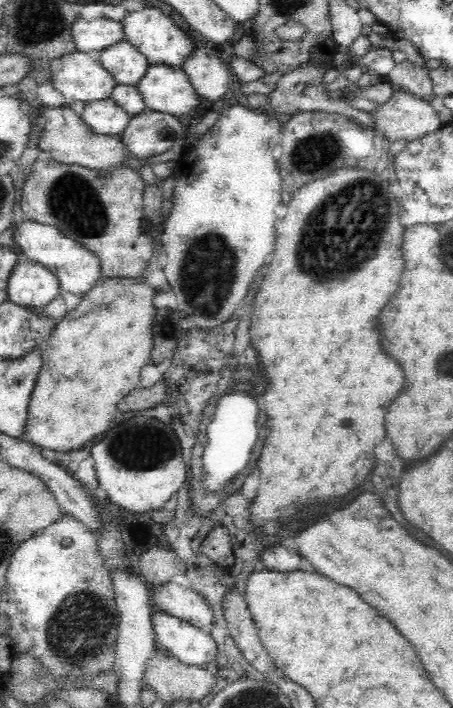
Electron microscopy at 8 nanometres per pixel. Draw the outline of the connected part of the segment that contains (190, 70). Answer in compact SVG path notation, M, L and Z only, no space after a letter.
M201 43L198 50L182 64L196 92L210 102L224 98L234 83L226 62L210 46Z

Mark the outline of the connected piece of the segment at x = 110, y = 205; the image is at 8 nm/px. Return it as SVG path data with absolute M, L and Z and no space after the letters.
M48 153L48 158L38 158L38 162L34 164L33 172L27 177L22 193L22 202L18 202L19 210L23 212L26 220L30 220L39 224L52 225L55 228L59 228L64 235L82 243L85 247L88 247L99 259L100 259L100 272L101 277L114 278L114 276L122 276L123 278L138 278L141 276L143 270L148 266L151 258L156 254L158 248L158 236L155 233L154 226L151 224L144 212L143 196L144 188L148 185L138 172L130 170L130 168L121 167L118 172L96 172L96 170L88 170L88 168L82 168L78 164L60 164L56 160L50 158L51 154Z

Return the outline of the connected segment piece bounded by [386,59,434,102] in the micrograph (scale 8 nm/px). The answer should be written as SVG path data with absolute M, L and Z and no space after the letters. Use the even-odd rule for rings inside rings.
M404 59L387 75L389 80L396 88L408 92L415 97L421 97L430 102L433 94L433 81L429 77L427 68L420 68L414 62Z

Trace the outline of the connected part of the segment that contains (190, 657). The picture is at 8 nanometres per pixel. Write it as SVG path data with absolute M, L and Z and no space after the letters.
M153 612L153 632L158 648L186 666L205 668L219 656L215 638L209 630L196 629L186 620Z

